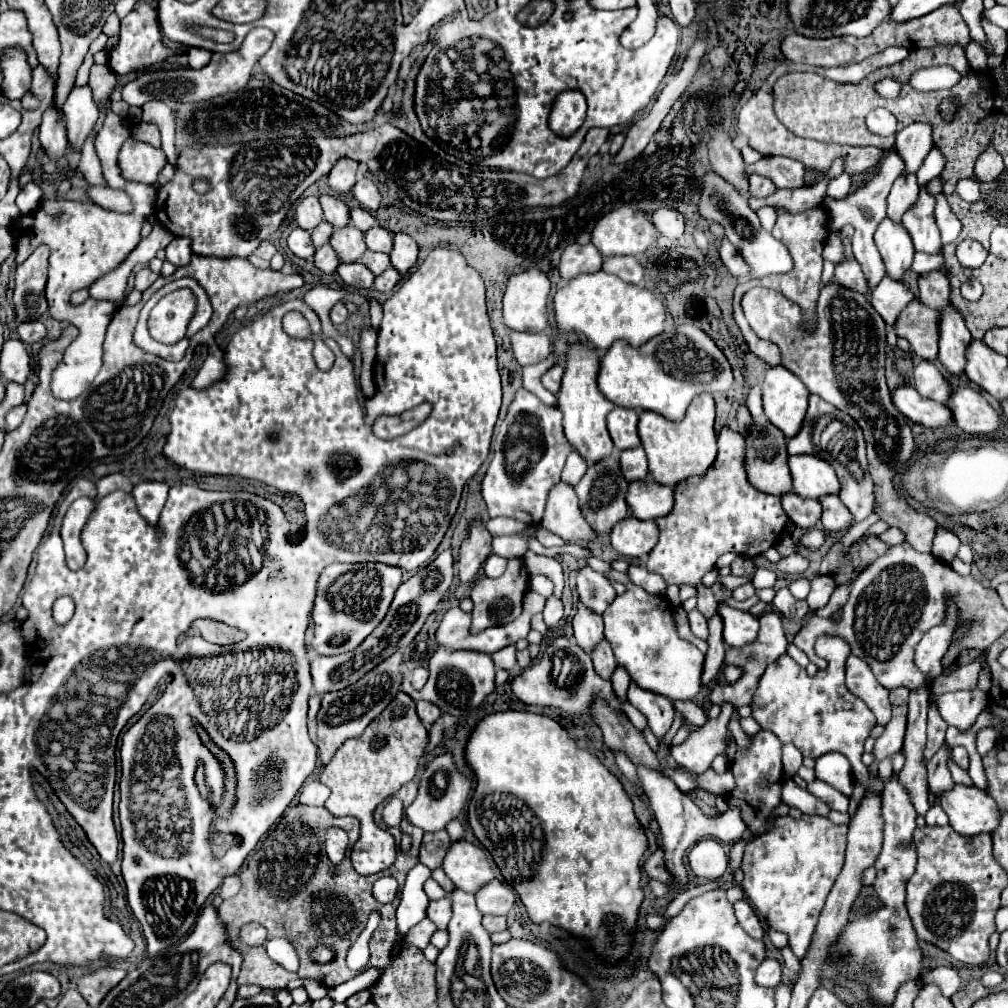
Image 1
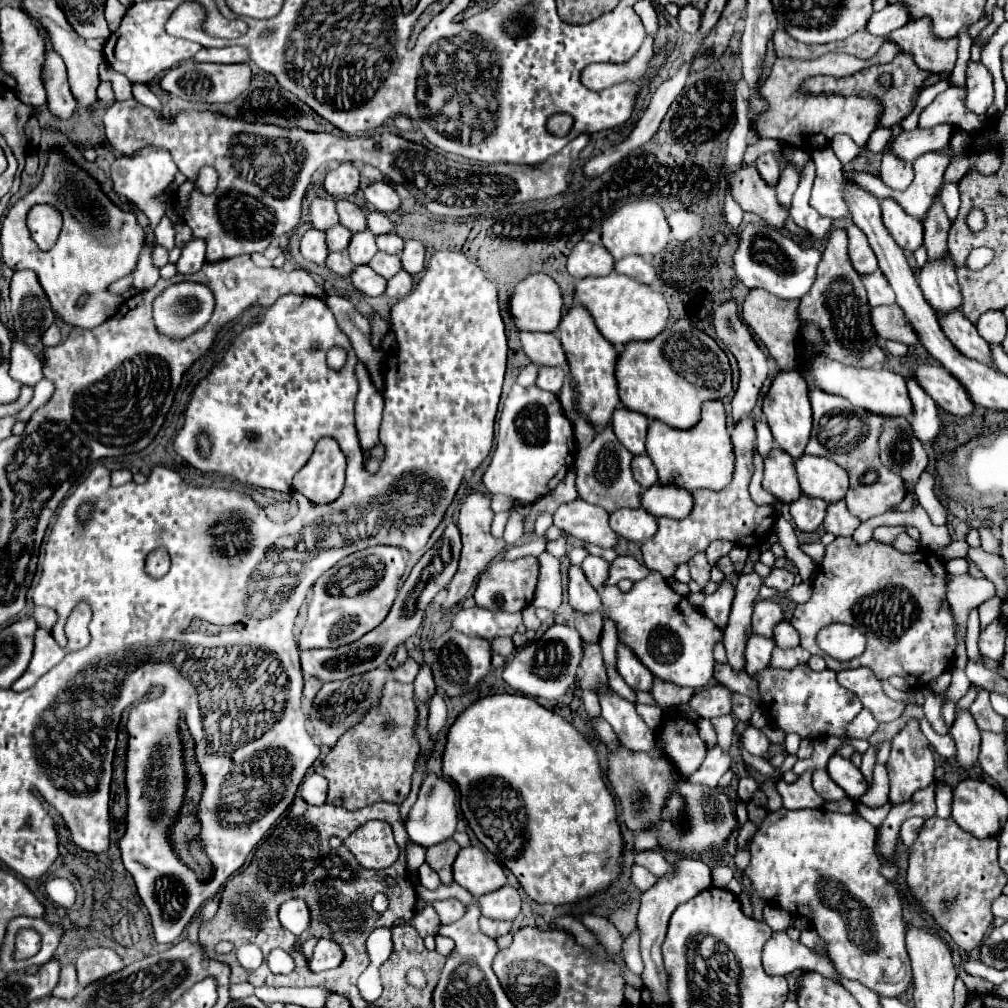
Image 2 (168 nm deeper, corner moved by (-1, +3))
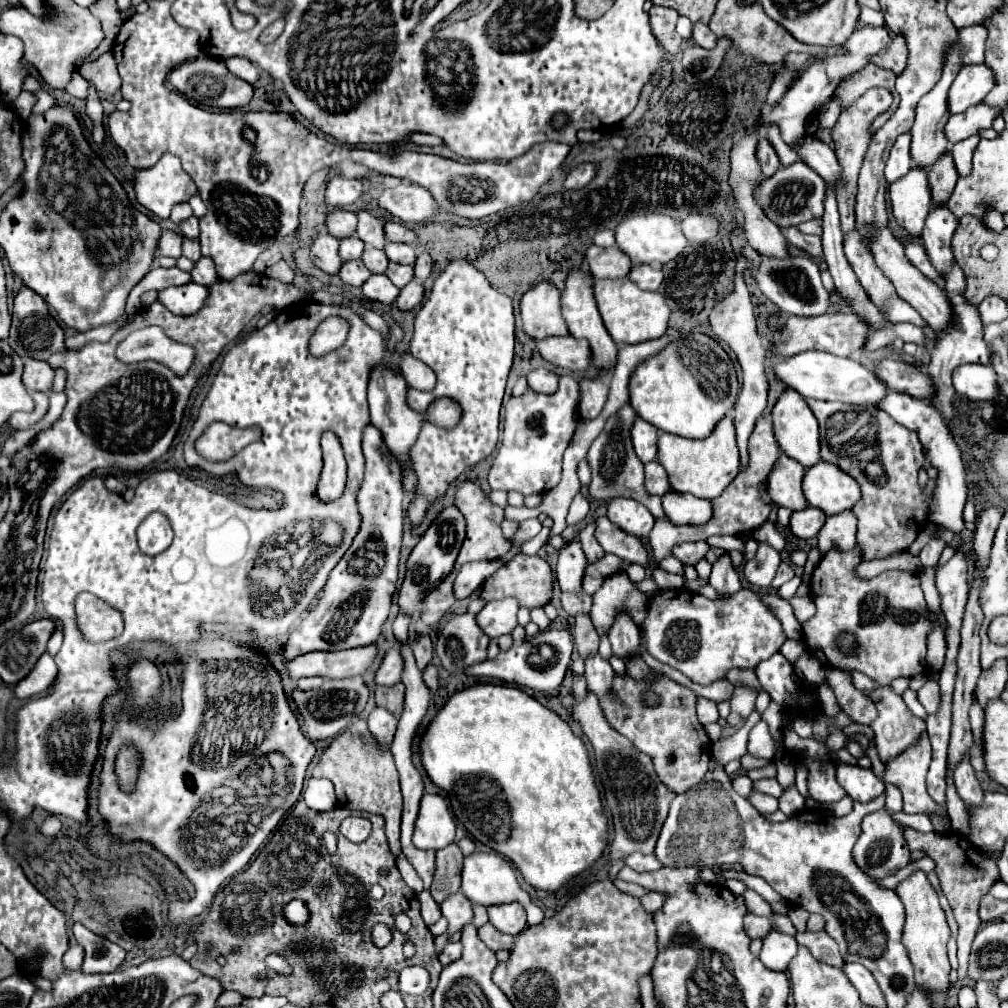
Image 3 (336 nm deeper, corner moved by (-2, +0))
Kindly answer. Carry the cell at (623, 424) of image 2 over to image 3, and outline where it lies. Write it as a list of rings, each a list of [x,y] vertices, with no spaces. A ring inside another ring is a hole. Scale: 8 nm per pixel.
[[[638,419],[632,429],[632,443],[642,463],[650,463],[658,455],[658,429],[644,419]]]

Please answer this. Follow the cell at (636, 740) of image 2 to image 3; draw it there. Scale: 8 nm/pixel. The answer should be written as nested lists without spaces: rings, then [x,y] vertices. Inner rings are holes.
[[[592,653],[586,657],[584,677],[588,681],[588,689],[602,697],[602,693],[610,691],[610,679],[614,677],[614,669],[606,659],[600,657],[600,653]]]

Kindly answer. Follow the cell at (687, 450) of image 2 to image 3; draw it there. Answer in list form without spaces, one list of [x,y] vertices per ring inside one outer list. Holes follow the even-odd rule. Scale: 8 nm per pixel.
[[[724,417],[716,425],[714,433],[708,439],[700,441],[662,433],[658,439],[658,461],[664,465],[674,491],[692,493],[702,499],[716,499],[740,471],[740,457],[738,457],[732,419]]]

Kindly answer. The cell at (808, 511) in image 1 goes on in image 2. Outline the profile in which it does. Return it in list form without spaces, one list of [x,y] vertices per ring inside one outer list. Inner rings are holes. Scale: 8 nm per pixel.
[[[805,494],[793,500],[789,506],[791,506],[791,516],[795,526],[803,532],[817,530],[825,518],[825,508],[827,508],[827,504],[821,498],[811,498]]]

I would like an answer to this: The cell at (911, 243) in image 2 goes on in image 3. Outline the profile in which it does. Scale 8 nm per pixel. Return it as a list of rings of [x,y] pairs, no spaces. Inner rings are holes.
[[[912,165],[908,175],[890,185],[890,197],[896,223],[912,237],[920,235],[926,213],[932,209],[928,171],[924,167]]]

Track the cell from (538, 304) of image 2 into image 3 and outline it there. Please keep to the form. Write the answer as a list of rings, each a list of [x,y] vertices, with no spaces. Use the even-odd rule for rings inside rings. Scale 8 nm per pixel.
[[[538,283],[520,301],[520,317],[524,331],[542,341],[552,335],[568,335],[566,321],[560,313],[560,291],[552,283]]]

